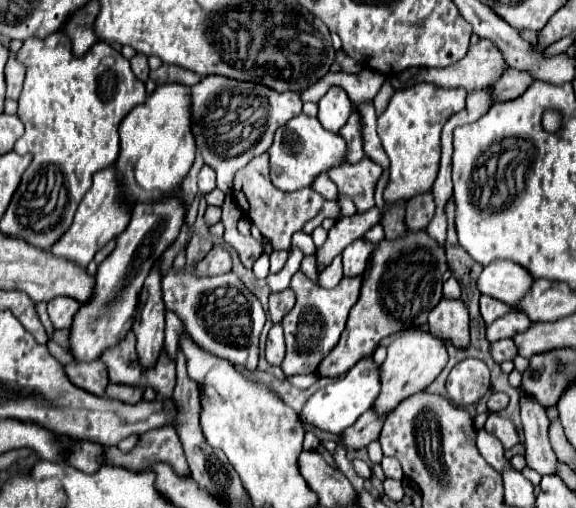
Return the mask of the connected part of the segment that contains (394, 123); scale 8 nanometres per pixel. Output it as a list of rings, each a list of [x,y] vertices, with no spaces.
[[[415,83],[413,87],[405,87],[395,91],[395,95],[391,97],[387,109],[379,115],[377,119],[377,133],[381,137],[381,143],[385,147],[385,153],[391,161],[391,169],[389,169],[389,183],[385,187],[383,197],[387,197],[385,201],[395,203],[399,199],[411,199],[417,193],[425,193],[431,189],[437,171],[439,171],[439,157],[441,157],[441,127],[443,123],[457,111],[461,111],[465,107],[465,97],[467,91],[465,89],[445,89],[445,87],[437,87],[433,83]]]

